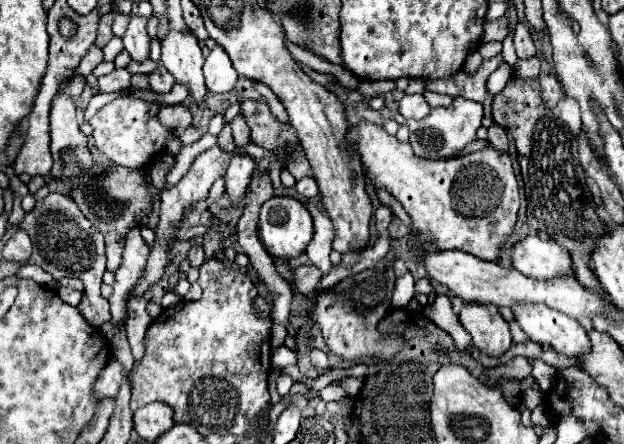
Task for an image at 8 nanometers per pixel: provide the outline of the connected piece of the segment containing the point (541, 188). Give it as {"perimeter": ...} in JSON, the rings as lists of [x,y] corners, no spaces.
{"perimeter":[[[516,73],[510,77],[504,91],[494,97],[492,117],[494,117],[496,125],[500,125],[500,121],[506,121],[504,127],[512,133],[512,137],[516,141],[518,163],[520,163],[520,171],[522,171],[522,179],[524,179],[524,193],[526,193],[526,201],[528,201],[528,211],[526,211],[528,225],[536,231],[546,231],[550,239],[560,243],[572,257],[572,269],[574,269],[576,279],[580,283],[584,283],[586,289],[600,291],[602,287],[596,281],[594,271],[588,267],[588,261],[590,261],[590,253],[592,253],[592,245],[594,245],[596,237],[600,237],[606,227],[596,217],[596,209],[594,209],[596,205],[594,205],[592,193],[586,185],[586,173],[582,171],[582,167],[578,163],[578,137],[568,129],[566,123],[556,119],[554,113],[542,103],[540,79],[524,79],[524,77],[518,77]]]}

